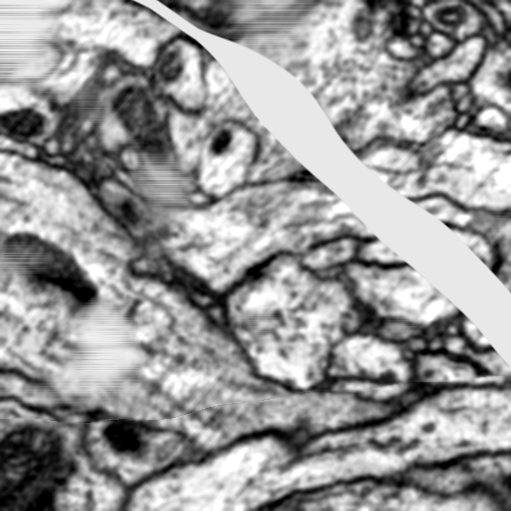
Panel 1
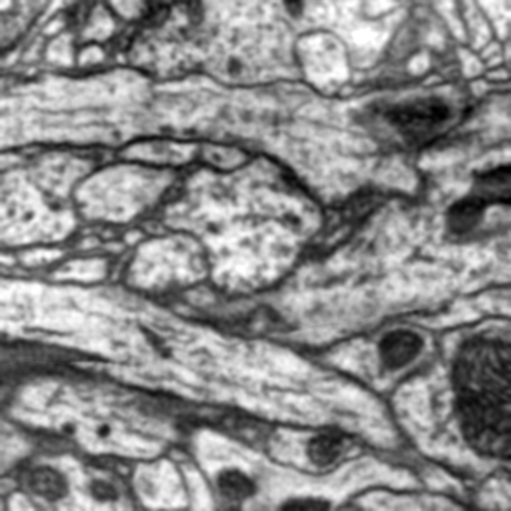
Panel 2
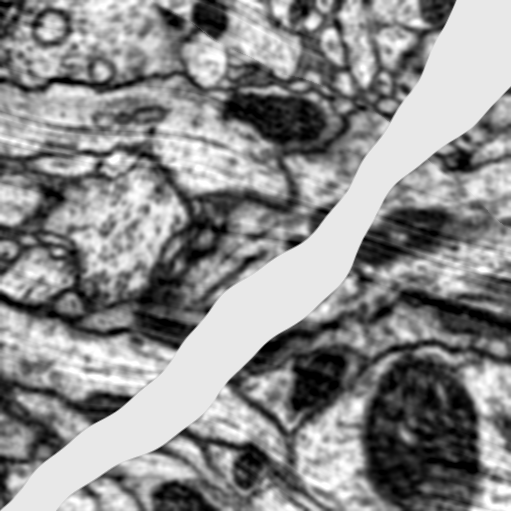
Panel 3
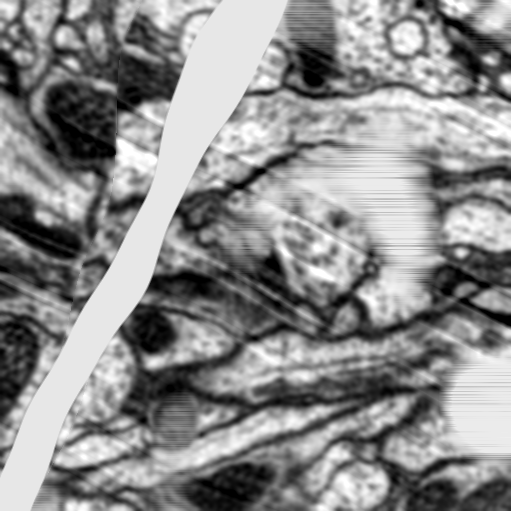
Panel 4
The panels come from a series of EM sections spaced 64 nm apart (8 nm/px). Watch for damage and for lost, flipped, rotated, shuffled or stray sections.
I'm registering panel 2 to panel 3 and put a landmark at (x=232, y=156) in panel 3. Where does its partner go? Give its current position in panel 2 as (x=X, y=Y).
(x=371, y=164)

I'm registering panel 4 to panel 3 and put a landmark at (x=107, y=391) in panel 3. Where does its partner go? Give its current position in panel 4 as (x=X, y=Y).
(x=302, y=393)

